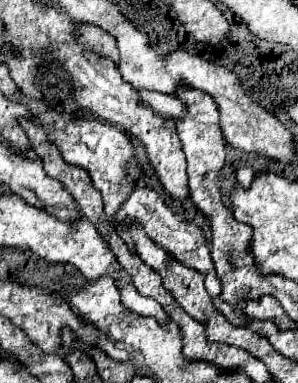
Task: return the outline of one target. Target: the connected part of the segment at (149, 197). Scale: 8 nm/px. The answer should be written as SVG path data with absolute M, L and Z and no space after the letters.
M137 186L133 190L133 194L129 196L129 200L121 206L119 214L117 214L117 222L121 222L123 218L129 218L129 220L137 220L143 224L145 228L145 234L155 240L159 246L163 246L173 258L177 258L181 264L193 268L193 270L199 270L199 272L205 272L207 274L207 290L213 298L219 296L221 292L221 282L217 282L217 274L213 270L213 262L211 262L211 252L205 244L205 238L203 238L203 232L201 228L189 224L185 218L177 216L167 204L165 200L151 188L143 188L143 186Z

